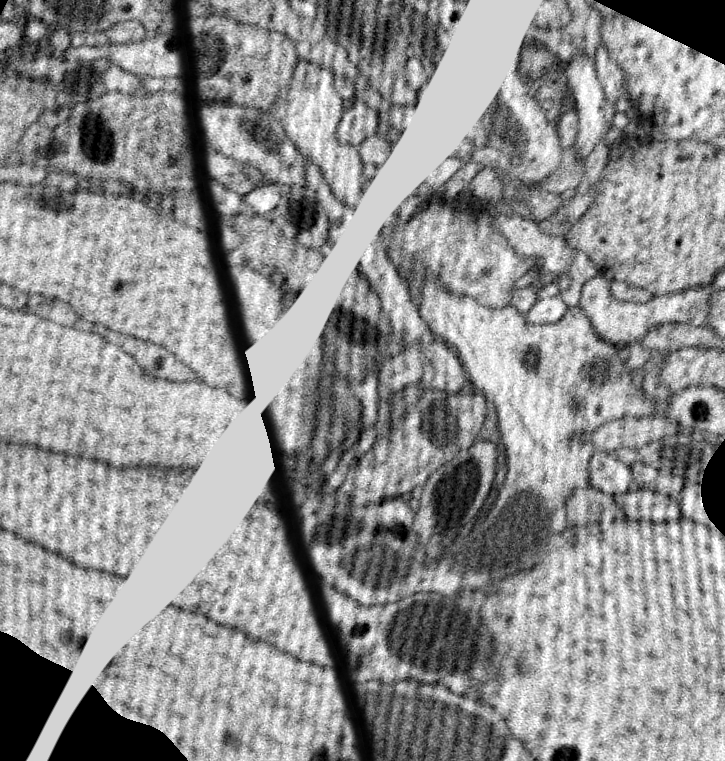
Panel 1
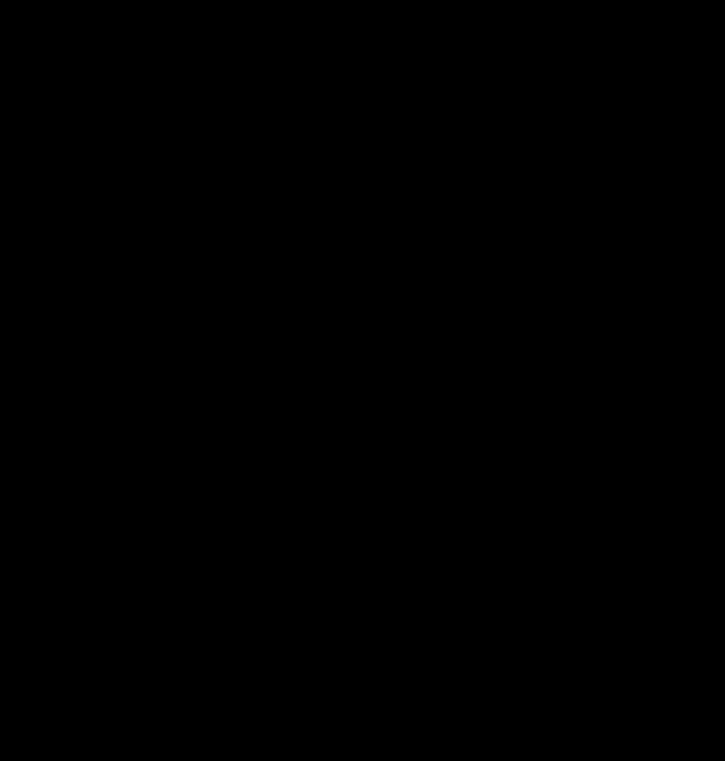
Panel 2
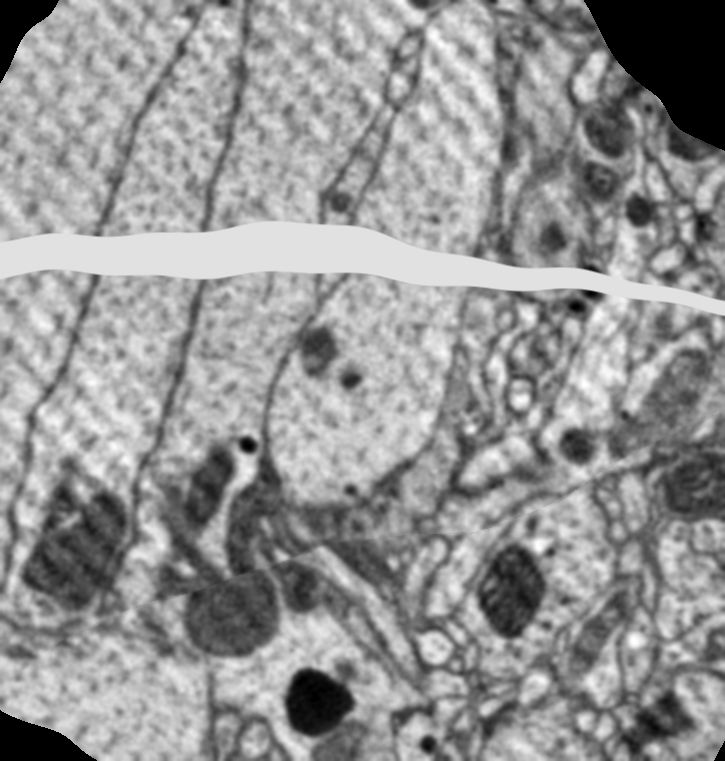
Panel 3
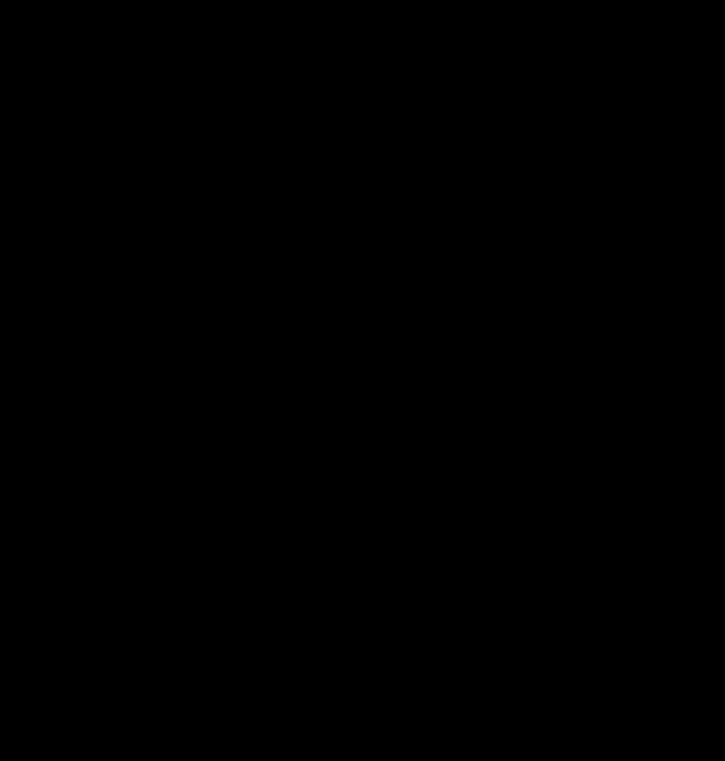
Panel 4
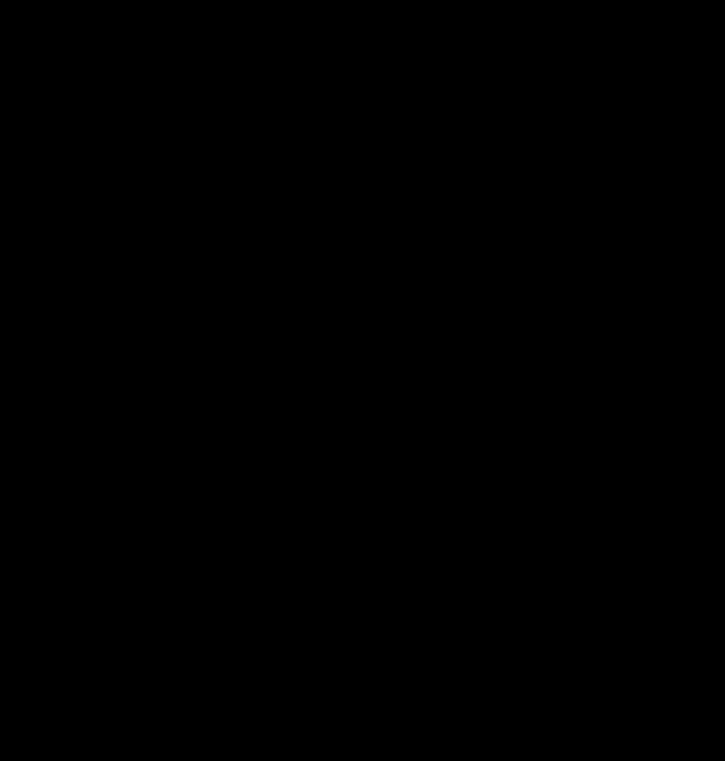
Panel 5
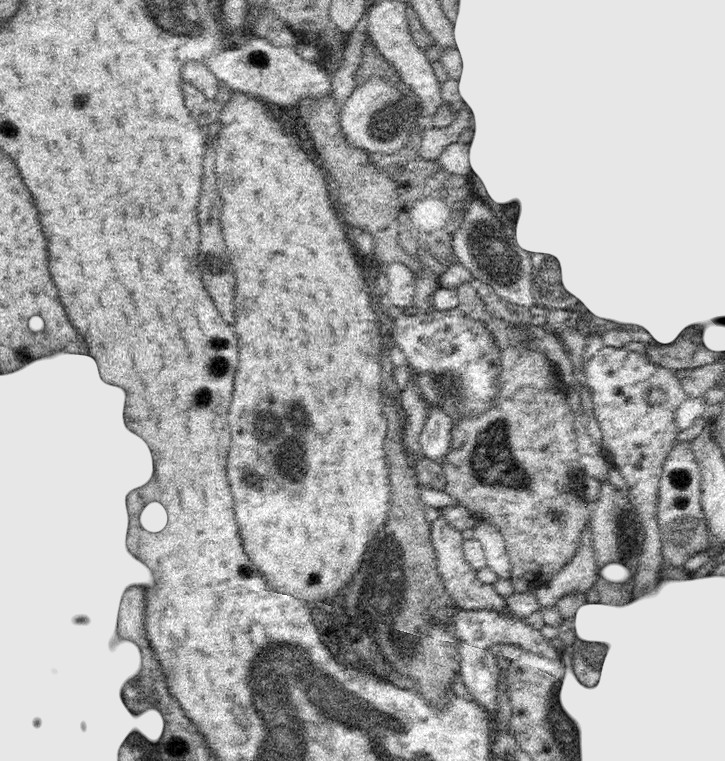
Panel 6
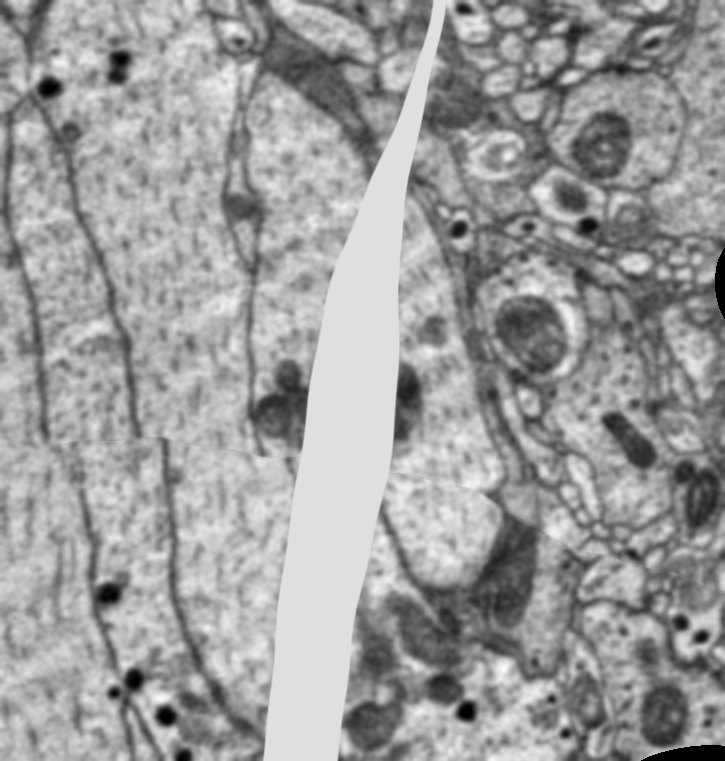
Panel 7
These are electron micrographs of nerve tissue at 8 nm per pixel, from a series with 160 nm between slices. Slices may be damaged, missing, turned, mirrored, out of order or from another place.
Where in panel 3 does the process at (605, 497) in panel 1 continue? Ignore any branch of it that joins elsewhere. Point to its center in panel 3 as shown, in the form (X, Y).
(228, 726)

